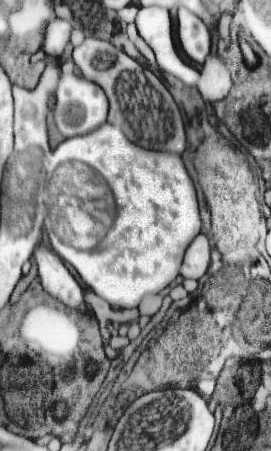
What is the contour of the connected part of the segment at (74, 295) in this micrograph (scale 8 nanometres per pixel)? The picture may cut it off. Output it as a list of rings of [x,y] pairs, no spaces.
[[[39,245],[33,257],[39,269],[39,279],[43,289],[61,303],[65,303],[67,307],[77,309],[83,303],[83,289],[75,281],[75,277],[67,271],[59,255],[47,249],[45,245]]]

